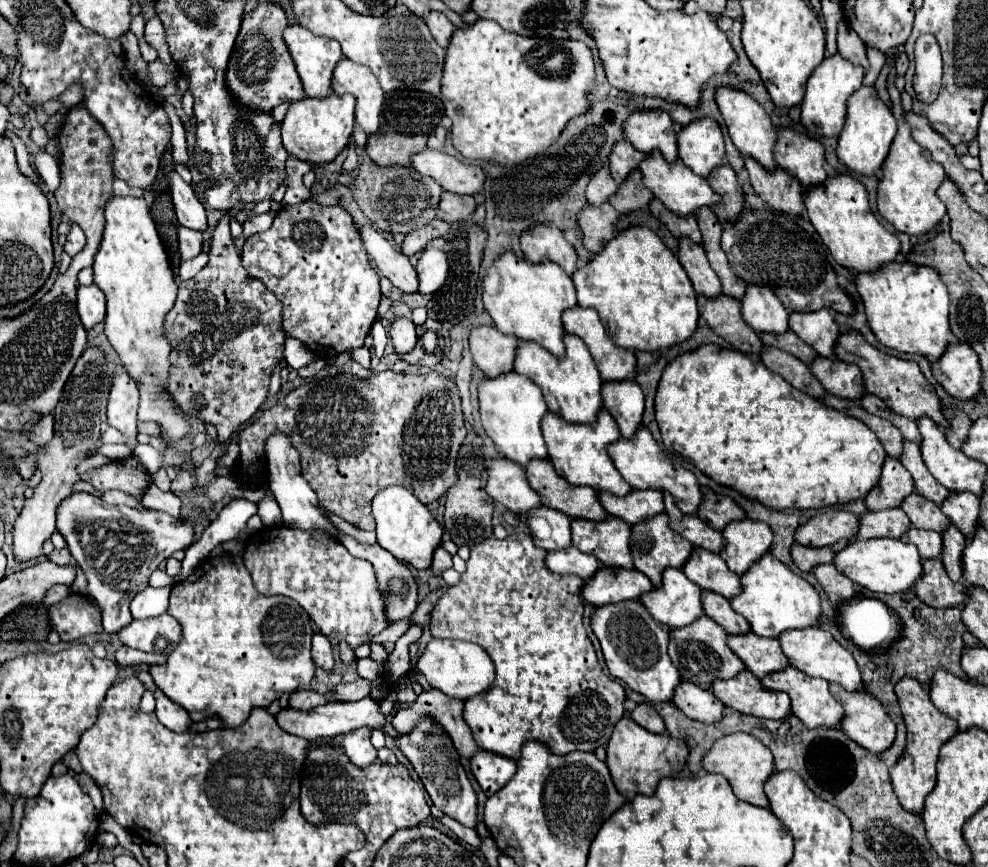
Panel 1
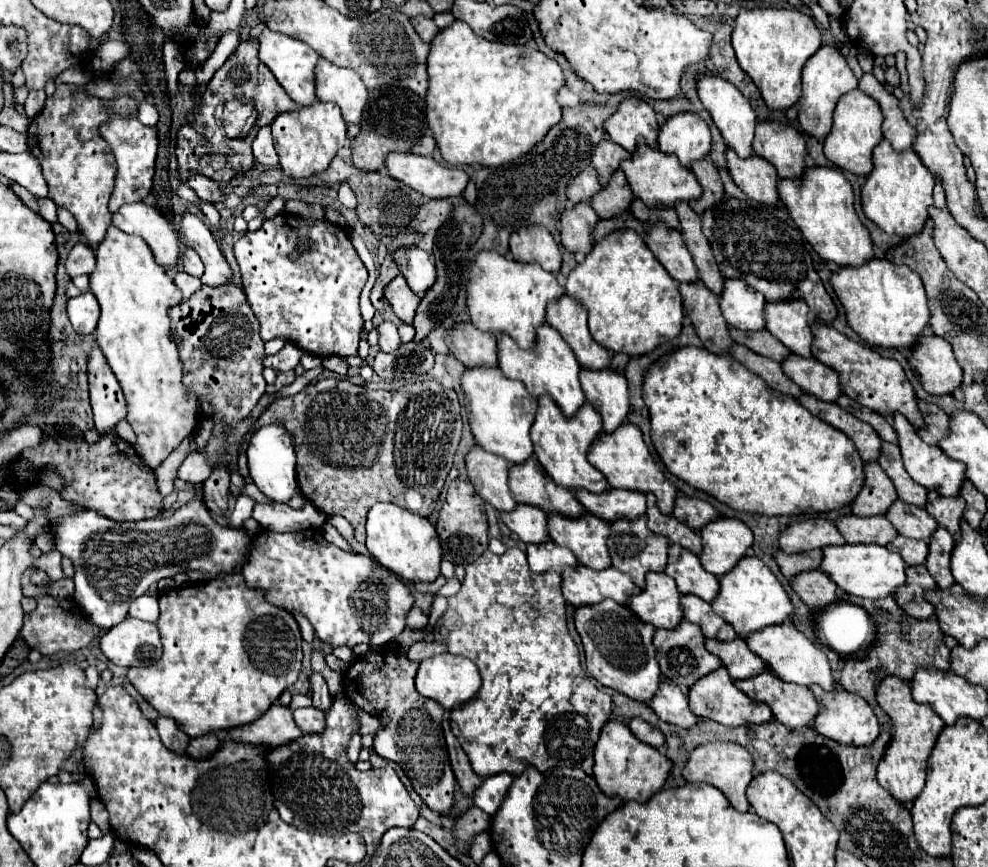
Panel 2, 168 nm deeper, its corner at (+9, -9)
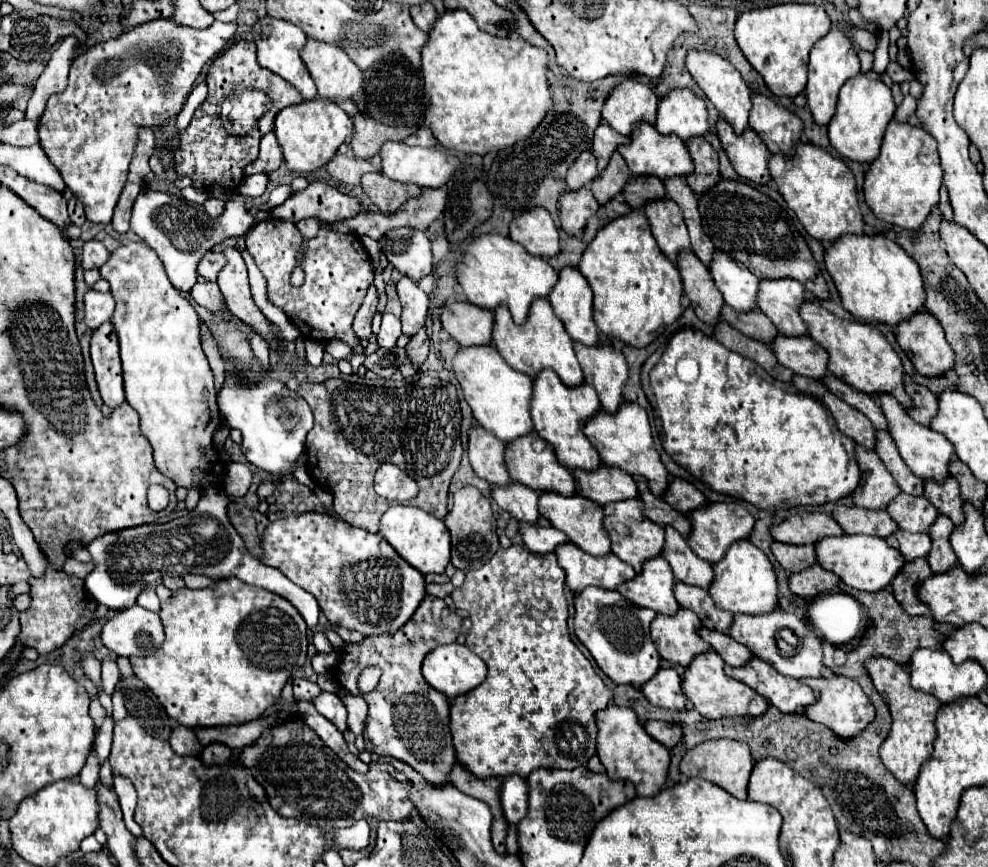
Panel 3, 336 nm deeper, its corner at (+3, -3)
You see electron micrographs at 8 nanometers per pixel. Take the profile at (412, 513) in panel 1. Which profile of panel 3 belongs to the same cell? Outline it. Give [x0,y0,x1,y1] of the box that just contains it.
[379,505,451,575]

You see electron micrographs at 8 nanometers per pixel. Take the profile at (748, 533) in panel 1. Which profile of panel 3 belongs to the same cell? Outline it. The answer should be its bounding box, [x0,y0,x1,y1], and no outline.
[687,503,755,565]

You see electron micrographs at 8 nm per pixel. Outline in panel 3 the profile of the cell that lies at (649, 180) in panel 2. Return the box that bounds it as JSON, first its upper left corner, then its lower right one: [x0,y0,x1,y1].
[619,123,693,181]

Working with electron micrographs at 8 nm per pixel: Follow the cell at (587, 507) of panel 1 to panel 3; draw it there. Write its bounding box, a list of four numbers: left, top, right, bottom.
[507,433,575,495]

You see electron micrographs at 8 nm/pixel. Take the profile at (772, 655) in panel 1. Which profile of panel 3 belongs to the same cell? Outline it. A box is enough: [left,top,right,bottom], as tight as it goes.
[699,627,753,667]

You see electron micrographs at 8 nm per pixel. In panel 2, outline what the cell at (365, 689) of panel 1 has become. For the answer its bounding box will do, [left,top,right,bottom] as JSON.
[293,707,325,735]

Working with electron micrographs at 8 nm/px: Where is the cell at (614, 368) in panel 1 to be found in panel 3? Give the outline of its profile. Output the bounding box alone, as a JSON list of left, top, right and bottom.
[549,267,599,347]

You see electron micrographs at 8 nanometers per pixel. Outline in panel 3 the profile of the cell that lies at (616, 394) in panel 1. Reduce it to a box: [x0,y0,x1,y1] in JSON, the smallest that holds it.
[575,343,629,413]

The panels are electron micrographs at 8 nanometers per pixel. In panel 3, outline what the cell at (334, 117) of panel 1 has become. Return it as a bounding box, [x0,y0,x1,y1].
[273,99,353,173]

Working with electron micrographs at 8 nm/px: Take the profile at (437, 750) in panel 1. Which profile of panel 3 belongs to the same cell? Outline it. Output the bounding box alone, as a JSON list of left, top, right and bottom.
[335,595,461,787]

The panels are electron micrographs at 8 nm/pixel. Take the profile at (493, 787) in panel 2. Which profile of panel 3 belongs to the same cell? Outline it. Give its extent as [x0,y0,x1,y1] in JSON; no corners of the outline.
[499,775,527,825]

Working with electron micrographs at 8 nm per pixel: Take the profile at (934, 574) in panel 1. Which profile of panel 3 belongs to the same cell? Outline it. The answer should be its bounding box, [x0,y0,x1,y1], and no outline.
[893,559,933,615]

